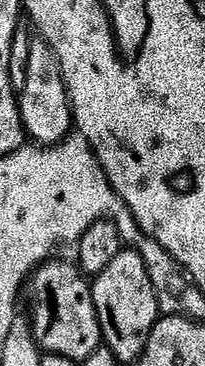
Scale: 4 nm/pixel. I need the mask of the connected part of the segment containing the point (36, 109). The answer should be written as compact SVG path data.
M40 38L29 45L27 82L23 82L23 90L19 93L19 107L25 135L34 145L60 144L74 131L73 108L69 104L69 91L65 88L61 67L48 44Z

